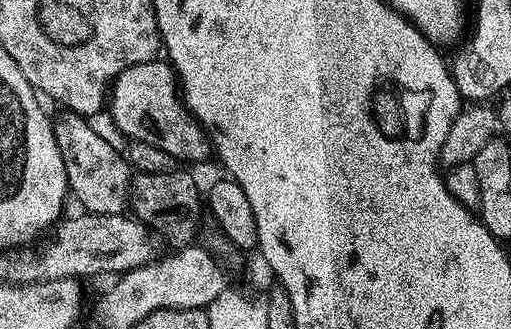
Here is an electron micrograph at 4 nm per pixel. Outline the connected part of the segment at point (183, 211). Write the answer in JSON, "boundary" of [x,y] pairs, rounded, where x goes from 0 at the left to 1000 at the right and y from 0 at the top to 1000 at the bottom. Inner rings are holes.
{"boundary":[[[346,508],[333,526],[268,526],[252,553],[250,632],[294,699],[309,696],[339,751],[360,751],[380,742],[387,717],[386,657],[393,635],[397,647],[397,587],[386,578],[384,544],[370,526],[352,526]]]}

